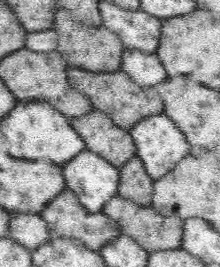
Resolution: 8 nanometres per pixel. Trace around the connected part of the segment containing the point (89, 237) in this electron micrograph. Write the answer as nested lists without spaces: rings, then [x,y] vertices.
[[[68,188],[55,196],[55,199],[40,213],[40,217],[47,223],[52,238],[75,238],[91,250],[99,251],[106,243],[119,237],[122,233],[118,222],[107,217],[103,212],[89,212],[79,202],[75,193]]]

